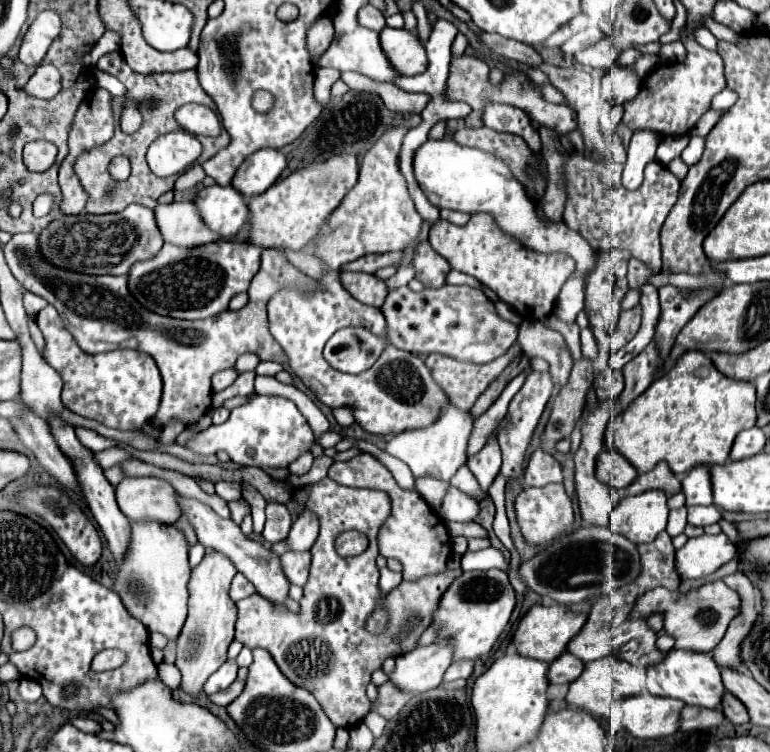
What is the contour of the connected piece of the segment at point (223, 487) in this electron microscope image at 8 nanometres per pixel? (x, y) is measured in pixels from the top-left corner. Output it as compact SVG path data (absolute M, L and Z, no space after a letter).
M217 481L215 483L217 495L221 495L225 501L241 499L241 483L229 483L229 481Z

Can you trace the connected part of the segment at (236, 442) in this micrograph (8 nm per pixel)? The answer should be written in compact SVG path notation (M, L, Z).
M249 395L249 399L235 407L229 415L229 419L221 425L211 425L209 429L201 431L199 435L191 437L187 441L187 449L193 451L195 455L215 455L217 451L225 451L231 461L239 463L239 465L253 465L253 467L289 467L301 453L309 451L309 447L313 445L313 431L307 423L307 419L301 415L301 411L297 409L297 405L289 399L283 397L273 397L273 395Z

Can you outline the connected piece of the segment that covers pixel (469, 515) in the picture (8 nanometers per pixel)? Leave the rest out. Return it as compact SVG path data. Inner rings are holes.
M449 487L443 497L443 513L447 521L473 521L479 513L479 503L473 501L467 493Z

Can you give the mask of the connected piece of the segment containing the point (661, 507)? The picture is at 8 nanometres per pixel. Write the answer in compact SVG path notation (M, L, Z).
M645 491L619 501L611 513L611 529L635 545L651 543L667 527L669 507L663 491Z

